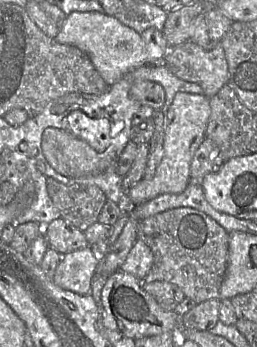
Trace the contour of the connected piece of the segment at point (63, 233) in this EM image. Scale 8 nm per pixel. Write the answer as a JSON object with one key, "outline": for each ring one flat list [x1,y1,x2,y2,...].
{"outline":[[62,218,52,221,44,229,44,236,49,248,54,249,62,256,90,247,84,232,68,225]]}

